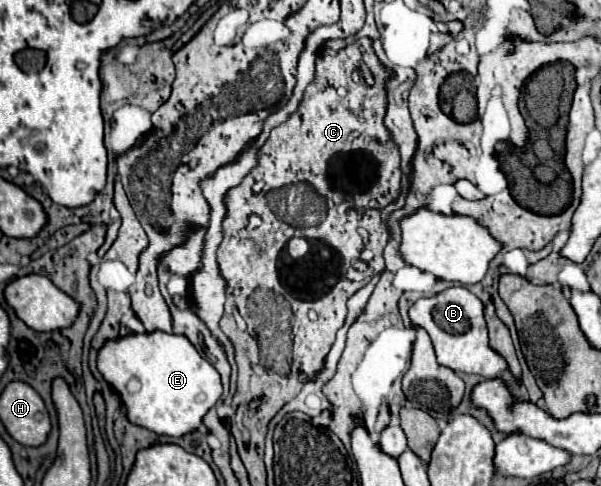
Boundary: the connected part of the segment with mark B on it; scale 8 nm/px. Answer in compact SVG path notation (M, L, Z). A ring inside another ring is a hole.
M449 287L433 297L421 297L409 309L411 323L423 327L435 347L439 365L445 365L461 373L477 373L483 377L495 377L505 373L507 361L489 345L487 325L483 319L483 303L465 287Z

